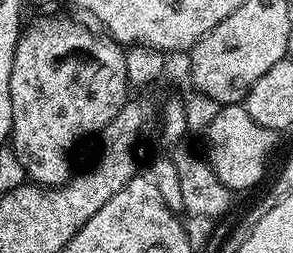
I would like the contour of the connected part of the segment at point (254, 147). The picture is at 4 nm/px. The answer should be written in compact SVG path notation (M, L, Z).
M240 103L226 105L215 111L217 113L208 125L208 165L229 191L252 189L256 185L256 177L263 175L264 164L276 145L277 130L256 125Z

